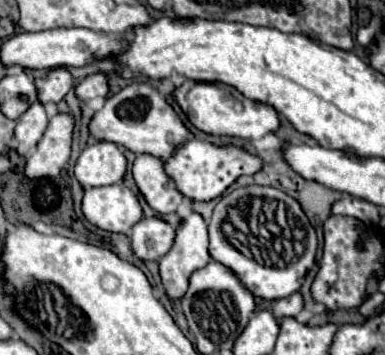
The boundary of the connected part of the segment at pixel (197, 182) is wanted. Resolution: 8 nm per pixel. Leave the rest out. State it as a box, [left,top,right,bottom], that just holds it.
[163,140,261,200]

